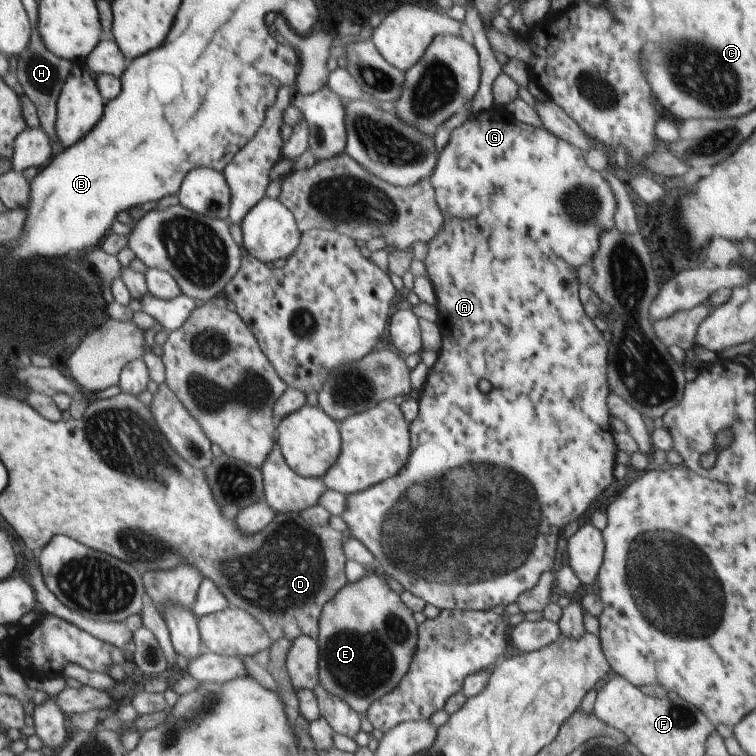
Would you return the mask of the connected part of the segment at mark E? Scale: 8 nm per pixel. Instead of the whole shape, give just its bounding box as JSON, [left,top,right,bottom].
[319,571,419,714]

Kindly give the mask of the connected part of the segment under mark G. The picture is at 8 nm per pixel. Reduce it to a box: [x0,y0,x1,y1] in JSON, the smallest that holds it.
[429,107,616,270]

